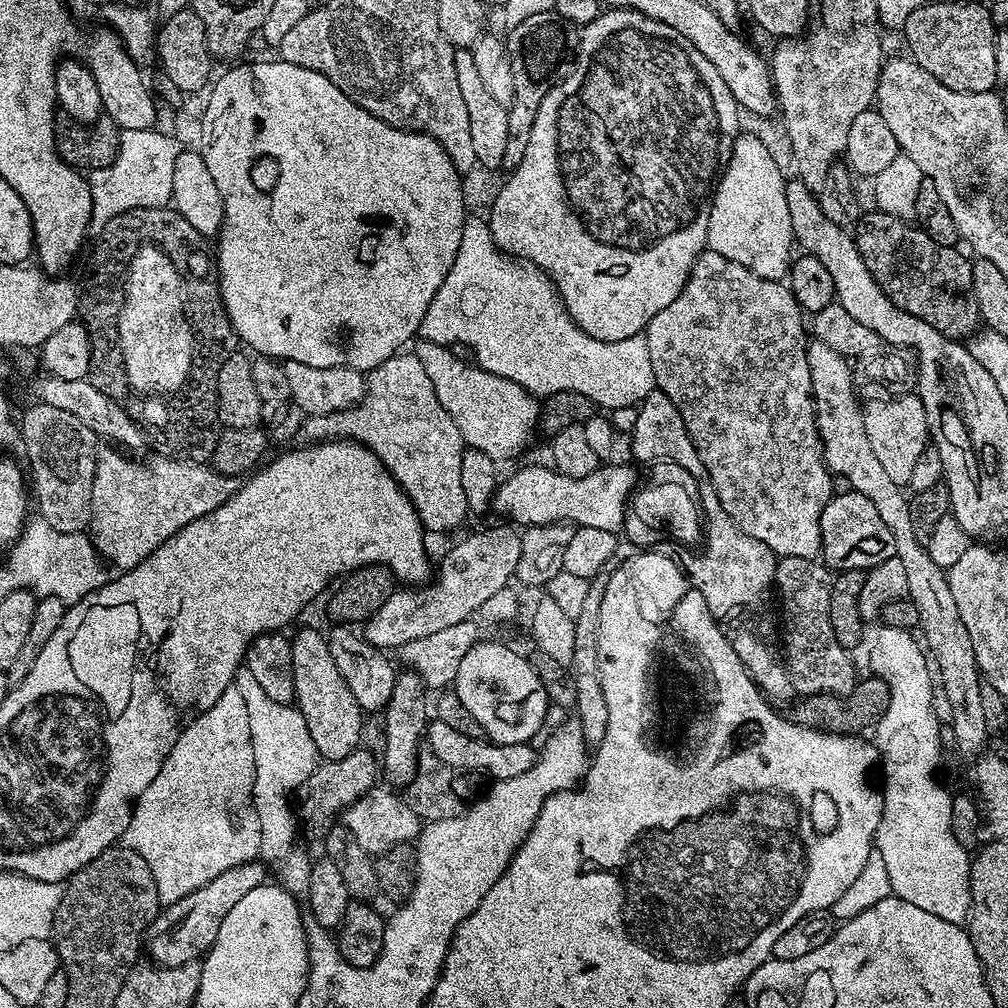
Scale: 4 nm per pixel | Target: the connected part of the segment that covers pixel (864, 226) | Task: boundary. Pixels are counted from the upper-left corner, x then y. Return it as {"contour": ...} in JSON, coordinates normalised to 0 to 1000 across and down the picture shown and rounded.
{"contour":[[[872,208],[864,209],[854,213],[845,233],[850,248],[870,282],[887,303],[899,308],[899,312],[907,312],[907,315],[915,315],[915,319],[923,319],[927,327],[931,327],[940,336],[955,338],[963,334],[973,324],[974,318],[969,297],[966,296],[965,266],[961,255],[958,256],[949,245],[942,246],[927,240],[911,224],[904,221],[901,223],[901,220],[892,214]]]}

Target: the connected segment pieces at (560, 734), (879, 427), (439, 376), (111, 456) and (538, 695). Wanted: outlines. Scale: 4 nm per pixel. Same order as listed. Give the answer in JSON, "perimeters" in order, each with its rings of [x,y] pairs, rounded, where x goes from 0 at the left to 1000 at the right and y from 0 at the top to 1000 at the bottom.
{"perimeters":[[[[563,712],[560,715],[554,725],[540,738],[540,746],[533,749],[530,760],[522,764],[522,768],[514,768],[514,772],[505,774],[493,774],[481,785],[480,789],[483,794],[488,794],[488,806],[500,806],[500,810],[528,810],[531,813],[542,796],[552,786],[564,785],[576,777],[577,768],[582,766],[585,761],[585,741],[578,734],[577,720],[571,712]]],[[[908,391],[886,392],[883,397],[865,397],[856,402],[855,408],[859,419],[859,435],[863,435],[863,442],[867,445],[867,451],[871,454],[882,474],[887,474],[891,481],[900,481],[903,469],[907,467],[907,458],[915,446],[922,443],[921,420],[919,419],[919,407],[915,403],[913,394]]],[[[417,337],[411,348],[415,359],[419,359],[427,380],[431,383],[431,391],[435,391],[435,399],[438,399],[438,407],[450,415],[450,423],[454,423],[454,431],[458,431],[461,441],[470,446],[478,446],[478,450],[486,450],[486,454],[493,458],[504,456],[528,432],[538,417],[538,401],[514,379],[506,379],[506,375],[494,375],[492,371],[480,369],[471,360],[463,356],[455,357],[447,344],[432,341],[426,337]]],[[[111,442],[96,443],[89,521],[95,547],[119,567],[137,562],[181,522],[216,506],[236,483],[235,473],[220,470],[205,459],[156,451],[150,464],[122,450],[127,451]]],[[[477,634],[458,653],[450,686],[458,692],[458,700],[474,712],[481,731],[490,738],[523,738],[531,735],[532,725],[540,722],[546,699],[538,673],[528,664],[523,650],[511,647],[492,635]]]]}

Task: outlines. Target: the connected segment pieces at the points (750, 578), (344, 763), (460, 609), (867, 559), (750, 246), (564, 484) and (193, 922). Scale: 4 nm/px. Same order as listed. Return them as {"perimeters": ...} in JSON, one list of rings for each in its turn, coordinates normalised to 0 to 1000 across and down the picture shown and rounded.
{"perimeters":[[[[648,387],[630,406],[631,422],[627,425],[627,448],[635,456],[647,458],[652,453],[667,456],[677,466],[685,466],[694,483],[694,503],[700,517],[700,535],[697,537],[698,549],[695,552],[683,552],[677,556],[677,563],[685,572],[686,582],[691,583],[700,593],[708,613],[720,621],[722,635],[728,641],[728,649],[736,653],[746,670],[750,682],[759,691],[782,696],[788,688],[782,660],[778,657],[775,640],[772,638],[772,615],[766,612],[766,603],[762,594],[768,591],[771,552],[752,534],[744,534],[720,510],[702,473],[700,462],[683,433],[681,419],[673,411],[673,403],[661,395],[661,391]]],[[[358,740],[338,754],[321,754],[313,759],[312,768],[304,772],[296,787],[296,813],[310,825],[320,827],[334,816],[335,811],[351,796],[368,786],[375,774],[375,754]]],[[[502,522],[468,530],[450,541],[441,550],[433,573],[424,579],[391,585],[378,605],[360,620],[364,638],[389,647],[403,637],[442,625],[475,608],[479,597],[507,578],[516,560],[517,531],[511,523]]],[[[844,486],[830,487],[821,501],[815,506],[813,515],[813,552],[822,564],[830,568],[842,567],[848,563],[860,565],[871,562],[871,558],[879,558],[889,550],[887,530],[875,518],[871,506],[867,506],[867,498],[855,490]]],[[[741,133],[731,135],[724,161],[719,165],[706,191],[701,245],[716,252],[716,256],[722,256],[724,260],[730,260],[732,264],[738,264],[740,268],[752,272],[752,276],[777,279],[788,257],[788,237],[779,182],[780,175],[774,172],[769,157],[762,152],[761,145],[752,136]]],[[[600,459],[598,462],[591,464],[585,470],[581,470],[581,474],[569,474],[568,476],[563,472],[560,472],[556,468],[552,467],[547,462],[541,462],[541,464],[535,464],[534,461],[528,460],[525,464],[516,464],[509,472],[504,472],[495,477],[492,490],[488,493],[488,504],[491,507],[496,507],[498,511],[505,512],[507,519],[512,522],[531,522],[534,520],[553,520],[555,518],[563,518],[571,524],[588,524],[589,526],[605,526],[609,529],[616,527],[615,523],[620,523],[621,520],[621,501],[624,499],[625,493],[630,489],[633,483],[633,472],[631,476],[631,468],[623,460],[603,460]]],[[[258,855],[232,859],[232,863],[224,863],[224,867],[216,867],[216,871],[204,875],[204,879],[185,887],[185,891],[166,898],[147,920],[145,944],[152,948],[148,949],[160,960],[176,960],[197,953],[212,931],[216,931],[220,911],[224,911],[224,907],[228,907],[228,903],[232,903],[235,895],[243,887],[248,887],[248,883],[263,877],[267,869],[267,862]]]]}

